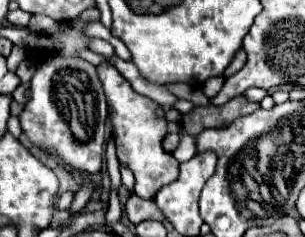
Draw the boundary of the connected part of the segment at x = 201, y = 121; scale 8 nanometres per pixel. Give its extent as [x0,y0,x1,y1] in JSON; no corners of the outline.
[182,95,260,135]

